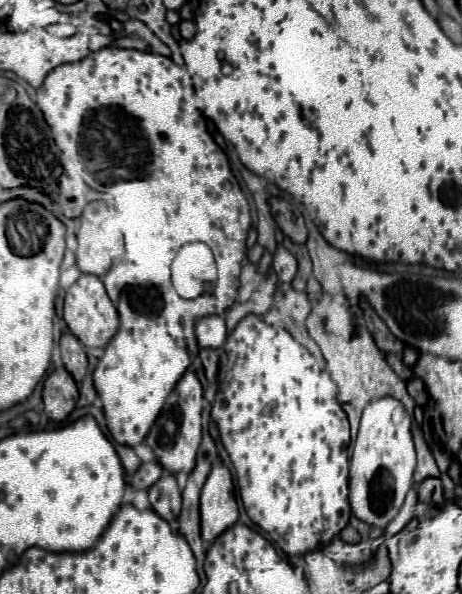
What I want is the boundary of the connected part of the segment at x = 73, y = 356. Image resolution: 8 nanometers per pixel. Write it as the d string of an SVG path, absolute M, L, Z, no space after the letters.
M63 333L59 339L59 349L61 349L61 359L65 369L73 375L77 383L81 383L85 371L87 371L87 355L85 349L79 345L77 337L73 333Z

